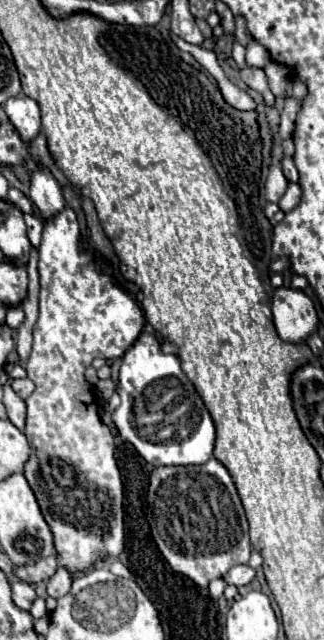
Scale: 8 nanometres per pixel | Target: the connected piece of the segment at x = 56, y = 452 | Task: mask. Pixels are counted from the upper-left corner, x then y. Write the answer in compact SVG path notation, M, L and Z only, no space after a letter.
M64 207L56 215L44 221L42 243L38 247L38 271L40 271L40 315L34 325L32 355L26 365L28 377L36 389L26 399L28 417L24 435L30 441L32 455L24 467L42 515L54 535L58 561L68 571L84 571L98 559L118 557L124 547L124 511L122 511L122 479L114 457L114 437L100 419L94 388L86 383L84 369L92 359L120 359L126 349L138 339L144 327L144 313L130 293L120 289L112 277L100 273L94 263L94 255L80 249L80 231L76 213Z

